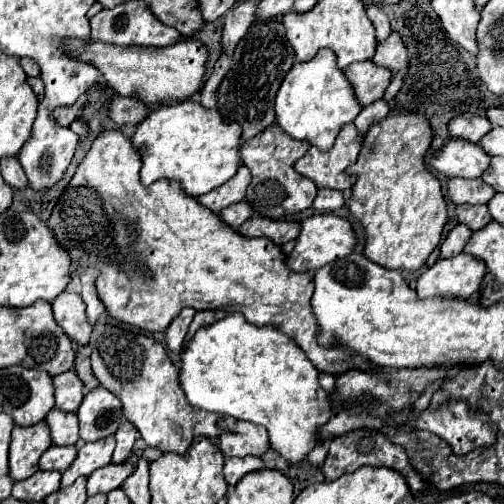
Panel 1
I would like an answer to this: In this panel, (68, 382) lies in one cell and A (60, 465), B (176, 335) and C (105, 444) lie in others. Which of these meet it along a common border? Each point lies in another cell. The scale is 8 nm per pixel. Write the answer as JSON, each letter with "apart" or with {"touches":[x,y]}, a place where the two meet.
{"A":"apart","B":"apart","C":"apart"}

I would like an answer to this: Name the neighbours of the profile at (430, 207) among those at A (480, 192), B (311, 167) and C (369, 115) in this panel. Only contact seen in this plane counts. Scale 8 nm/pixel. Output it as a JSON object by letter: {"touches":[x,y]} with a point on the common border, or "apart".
{"A":{"touches":[445,192]},"B":{"touches":[355,162]},"C":{"touches":[378,121]}}

